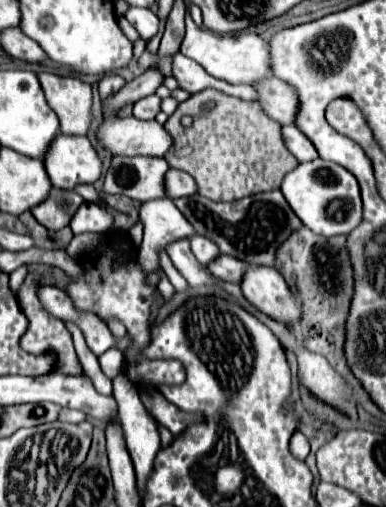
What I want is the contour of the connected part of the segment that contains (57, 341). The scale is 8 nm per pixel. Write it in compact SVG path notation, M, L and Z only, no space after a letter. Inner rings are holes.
M27 274L23 286L21 286L19 294L17 294L19 306L21 306L23 314L25 314L27 320L29 320L29 328L27 328L27 332L23 334L23 338L21 338L19 344L21 344L21 348L23 348L25 352L35 354L35 356L53 352L53 354L57 356L53 370L57 370L57 372L61 372L61 374L81 374L83 368L81 368L81 362L79 362L77 354L75 354L71 332L67 330L67 326L65 326L63 322L55 322L55 318L51 318L51 316L43 310L43 306L39 306L39 298L35 298L35 292L31 290L31 286L35 286L35 282L37 282L37 274Z

